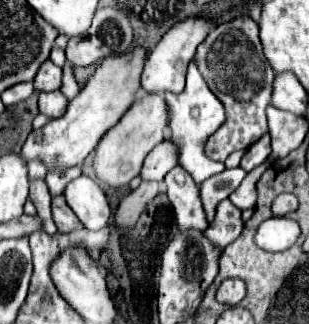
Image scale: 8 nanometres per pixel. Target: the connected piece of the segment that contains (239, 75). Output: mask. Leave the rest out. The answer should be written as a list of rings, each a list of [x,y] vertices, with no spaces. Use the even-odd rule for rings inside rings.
[[[238,16],[230,22],[218,24],[198,46],[194,64],[226,112],[224,124],[206,142],[206,156],[216,162],[224,162],[234,150],[252,146],[268,132],[264,110],[270,104],[270,92],[276,74],[262,54],[258,24],[250,16]]]

